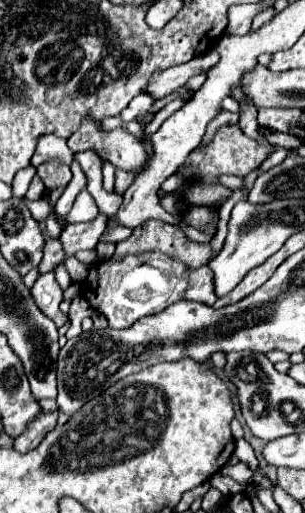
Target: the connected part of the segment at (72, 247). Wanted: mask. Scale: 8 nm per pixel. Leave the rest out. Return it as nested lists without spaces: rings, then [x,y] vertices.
[[[99,213],[97,219],[93,219],[91,223],[67,225],[59,237],[65,257],[75,257],[77,251],[93,249],[105,231],[105,221],[107,221],[107,217],[103,213]]]

